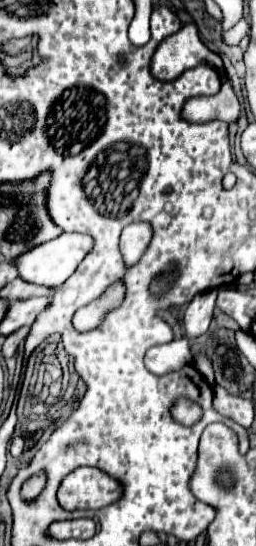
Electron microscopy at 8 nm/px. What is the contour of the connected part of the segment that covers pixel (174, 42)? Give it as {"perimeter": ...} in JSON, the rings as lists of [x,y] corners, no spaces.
{"perimeter":[[[185,25],[179,33],[163,41],[151,57],[151,73],[159,81],[173,81],[191,67],[209,65],[221,71],[221,59],[199,39],[195,25]]]}

